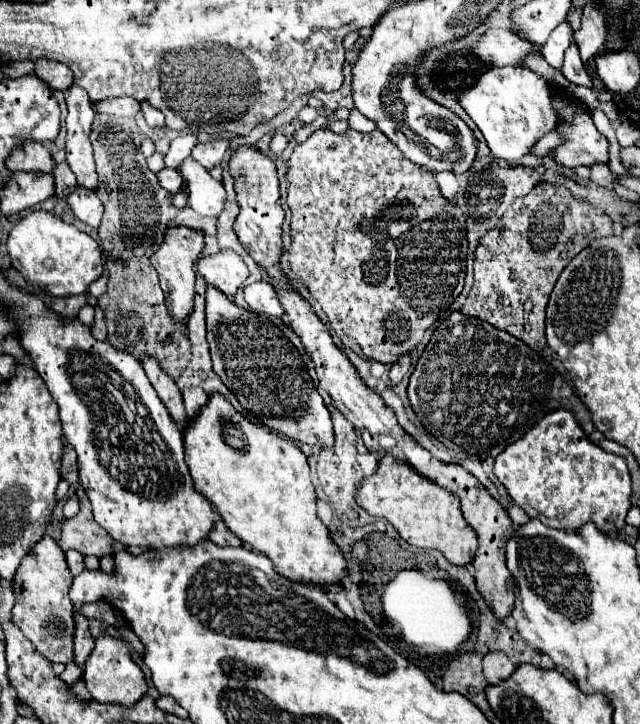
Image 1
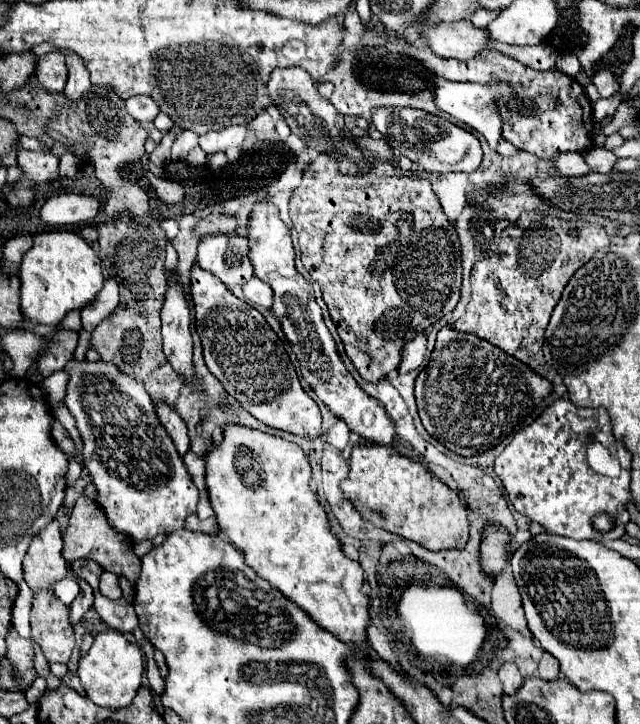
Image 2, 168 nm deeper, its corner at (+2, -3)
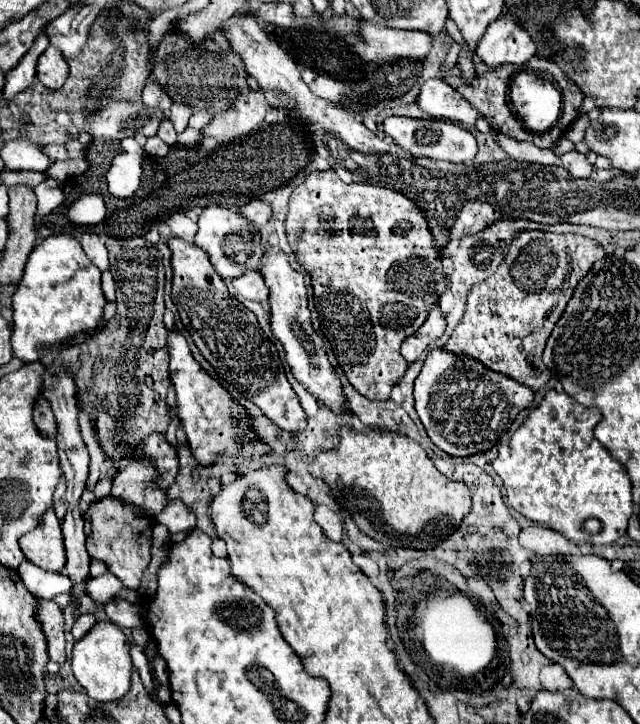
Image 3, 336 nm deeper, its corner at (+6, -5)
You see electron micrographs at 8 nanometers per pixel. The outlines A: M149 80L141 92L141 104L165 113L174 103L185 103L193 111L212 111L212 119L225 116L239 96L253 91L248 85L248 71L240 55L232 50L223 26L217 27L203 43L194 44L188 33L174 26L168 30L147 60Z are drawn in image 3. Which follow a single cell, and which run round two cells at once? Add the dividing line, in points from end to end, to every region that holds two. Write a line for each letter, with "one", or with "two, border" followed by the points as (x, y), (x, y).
A: two, border (149, 79), (154, 80), (172, 102)

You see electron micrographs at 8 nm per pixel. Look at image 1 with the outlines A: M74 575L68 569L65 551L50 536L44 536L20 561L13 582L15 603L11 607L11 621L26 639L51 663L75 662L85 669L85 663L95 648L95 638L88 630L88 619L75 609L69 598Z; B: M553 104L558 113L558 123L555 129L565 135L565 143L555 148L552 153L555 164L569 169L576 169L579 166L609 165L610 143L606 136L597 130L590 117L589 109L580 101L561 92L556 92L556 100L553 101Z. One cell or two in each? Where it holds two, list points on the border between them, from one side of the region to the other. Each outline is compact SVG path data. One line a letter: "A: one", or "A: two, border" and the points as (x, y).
A: two, border (75, 609), (76, 627), (73, 632), (73, 659)
B: one

